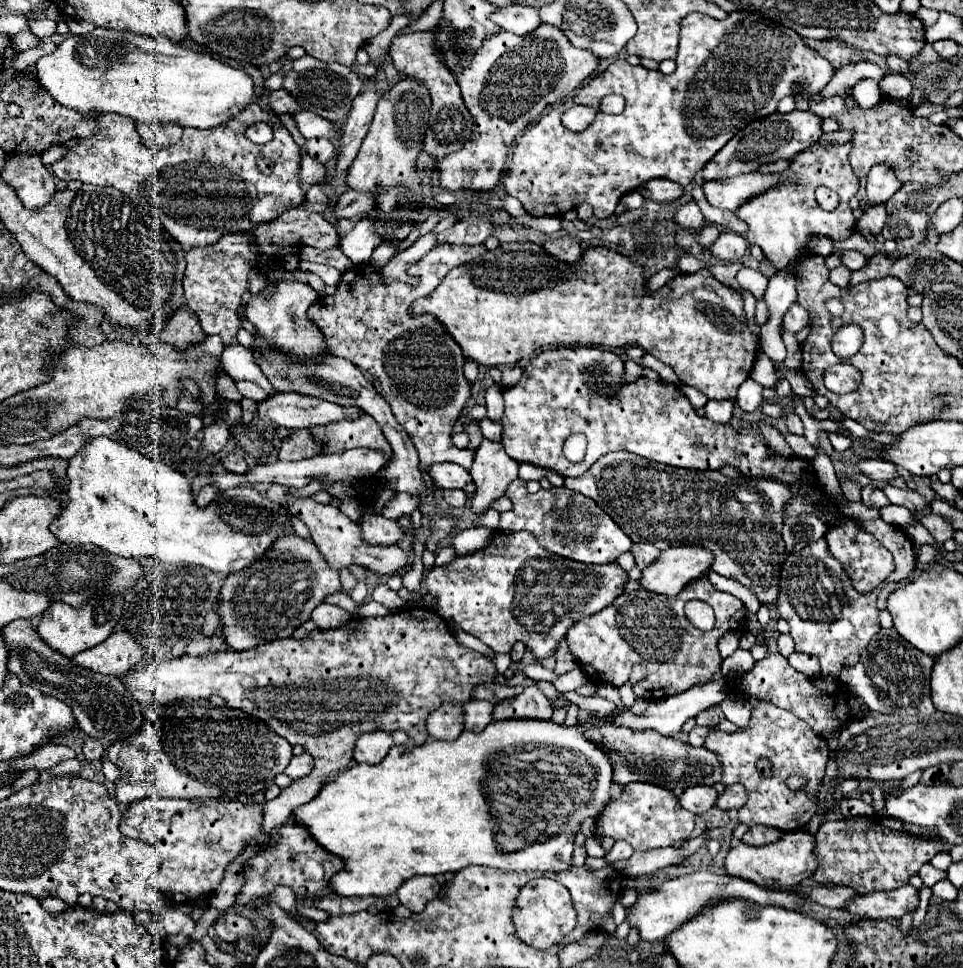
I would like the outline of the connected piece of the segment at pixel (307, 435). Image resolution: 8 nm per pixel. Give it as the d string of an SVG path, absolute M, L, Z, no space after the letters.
M291 430L291 434L281 442L279 458L281 460L303 460L317 456L321 444L311 436L311 430Z

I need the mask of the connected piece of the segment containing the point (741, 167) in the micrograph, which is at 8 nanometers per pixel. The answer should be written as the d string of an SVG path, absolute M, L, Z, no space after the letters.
M793 110L789 114L769 114L763 120L755 120L747 124L741 132L715 154L711 162L703 168L703 178L705 180L717 180L723 176L735 176L743 172L755 172L763 162L777 162L777 160L791 160L811 144L819 142L823 130L821 130L821 118L813 112L803 112L803 110Z

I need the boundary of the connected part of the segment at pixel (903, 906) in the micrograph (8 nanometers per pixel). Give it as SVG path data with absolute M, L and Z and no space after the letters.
M905 884L897 890L889 892L871 892L857 894L851 902L847 902L847 912L851 918L869 918L869 920L891 920L901 918L903 914L915 910L919 906L919 892Z

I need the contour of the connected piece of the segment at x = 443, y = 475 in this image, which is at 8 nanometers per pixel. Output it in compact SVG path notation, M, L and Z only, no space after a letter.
M433 464L427 468L427 474L431 476L433 486L441 490L463 488L467 482L471 482L471 474L459 464Z

